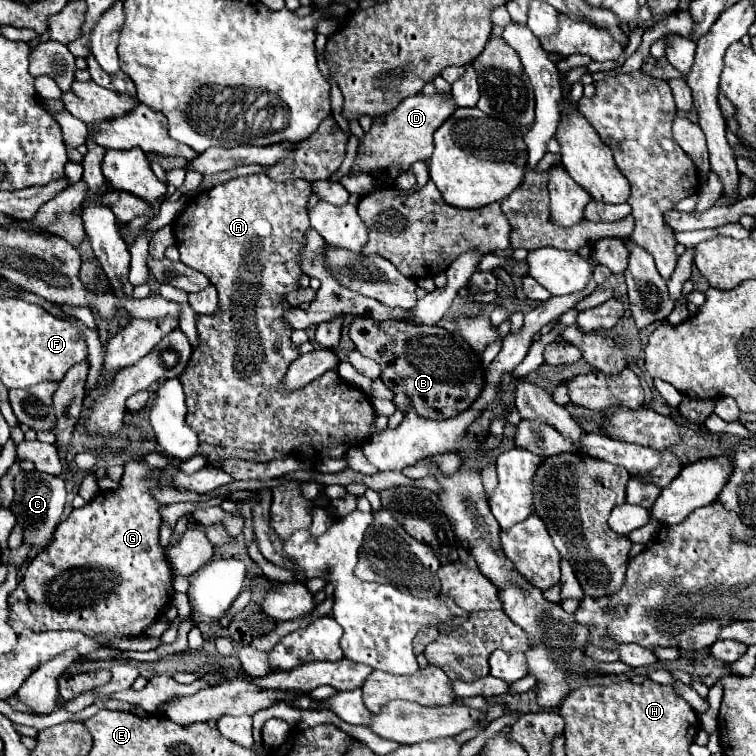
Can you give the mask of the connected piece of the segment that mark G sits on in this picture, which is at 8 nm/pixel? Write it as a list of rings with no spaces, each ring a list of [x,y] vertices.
[[[135,460],[127,462],[119,490],[99,492],[91,502],[87,502],[79,510],[73,510],[69,518],[57,526],[53,542],[31,560],[25,578],[9,594],[9,624],[15,628],[17,634],[23,630],[77,630],[87,636],[101,634],[105,640],[141,636],[145,628],[153,624],[171,604],[175,594],[173,572],[165,558],[165,548],[159,544],[159,502],[149,494],[149,490],[155,486],[173,486],[179,490],[207,494],[235,480],[219,468],[203,468],[193,476],[185,476],[183,472],[179,472],[175,480],[171,480],[169,476],[161,478],[159,482],[145,480],[147,472],[151,470],[153,468],[147,464]]]

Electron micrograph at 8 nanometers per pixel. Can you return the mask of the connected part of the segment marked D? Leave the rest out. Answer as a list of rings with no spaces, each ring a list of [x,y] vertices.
[[[439,92],[435,96],[415,94],[403,98],[395,110],[377,116],[371,130],[365,132],[365,136],[359,140],[351,174],[375,174],[379,170],[389,170],[391,166],[395,166],[399,172],[407,172],[413,162],[425,162],[433,154],[433,132],[451,116],[453,110],[453,98],[445,98]]]

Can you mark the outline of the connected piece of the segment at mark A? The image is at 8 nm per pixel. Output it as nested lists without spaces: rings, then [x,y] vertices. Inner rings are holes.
[[[265,174],[239,176],[195,194],[171,224],[181,262],[205,274],[219,292],[219,314],[197,316],[197,346],[193,348],[185,372],[179,376],[187,398],[187,424],[199,436],[201,450],[197,454],[207,460],[207,466],[231,458],[247,460],[249,452],[255,454],[257,462],[295,456],[319,464],[323,458],[345,456],[349,448],[361,446],[377,434],[373,428],[375,410],[371,398],[341,380],[337,370],[325,372],[319,380],[299,390],[287,392],[281,386],[291,360],[301,356],[299,348],[291,342],[293,328],[285,324],[283,314],[293,308],[285,296],[301,288],[301,252],[305,248],[307,230],[311,228],[307,216],[309,196],[311,184],[307,180],[287,180],[279,184]]]

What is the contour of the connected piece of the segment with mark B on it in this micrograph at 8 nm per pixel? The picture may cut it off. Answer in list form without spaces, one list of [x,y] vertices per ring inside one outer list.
[[[355,318],[349,324],[349,338],[355,344],[355,350],[363,356],[375,360],[381,366],[381,380],[395,394],[393,404],[403,412],[403,406],[411,406],[419,416],[427,420],[447,420],[461,412],[465,412],[483,390],[483,366],[479,356],[471,350],[463,338],[441,328],[441,326],[425,326],[403,320],[371,320],[371,318]]]

